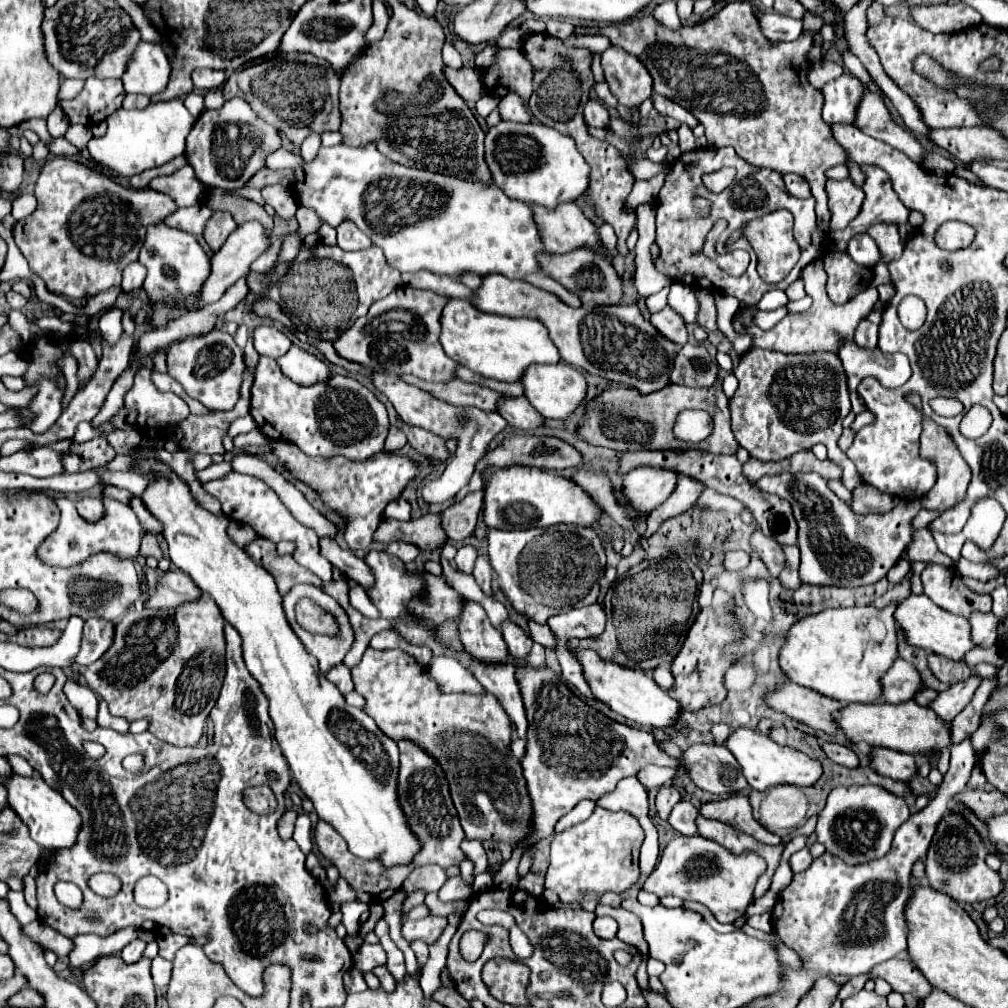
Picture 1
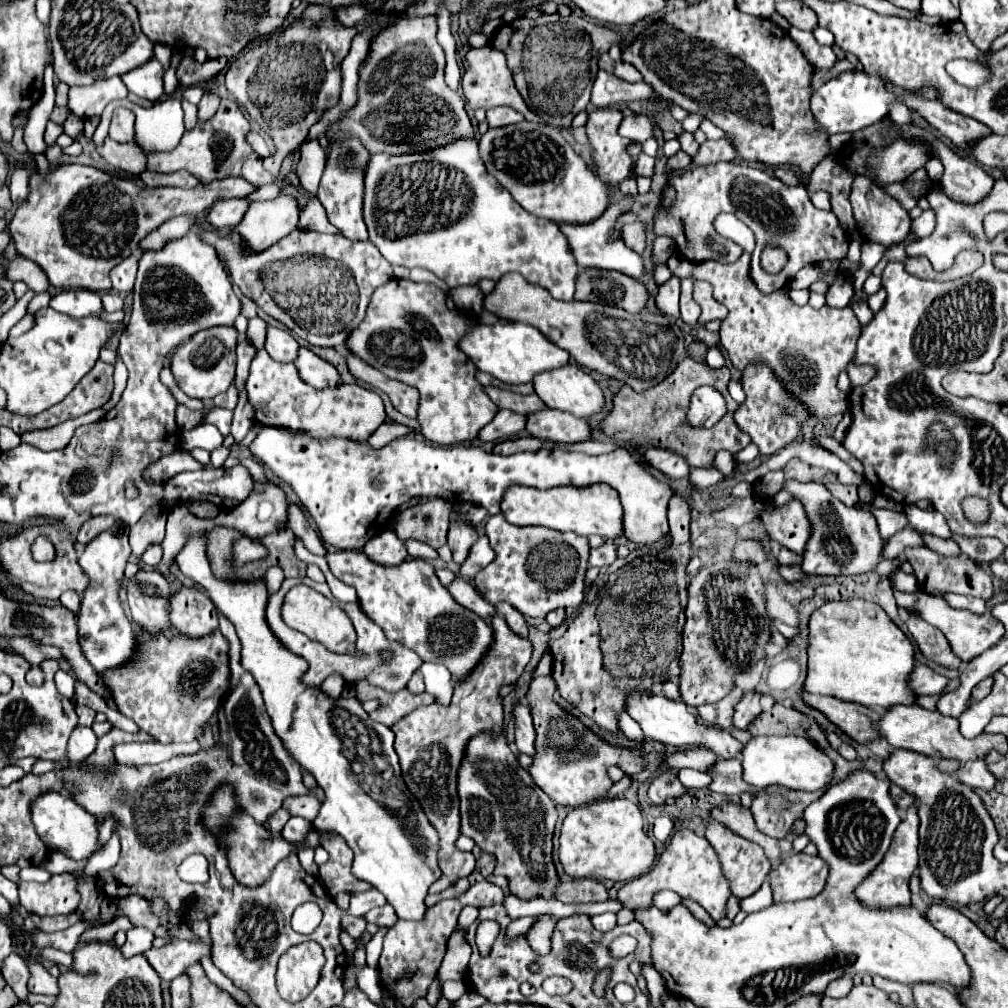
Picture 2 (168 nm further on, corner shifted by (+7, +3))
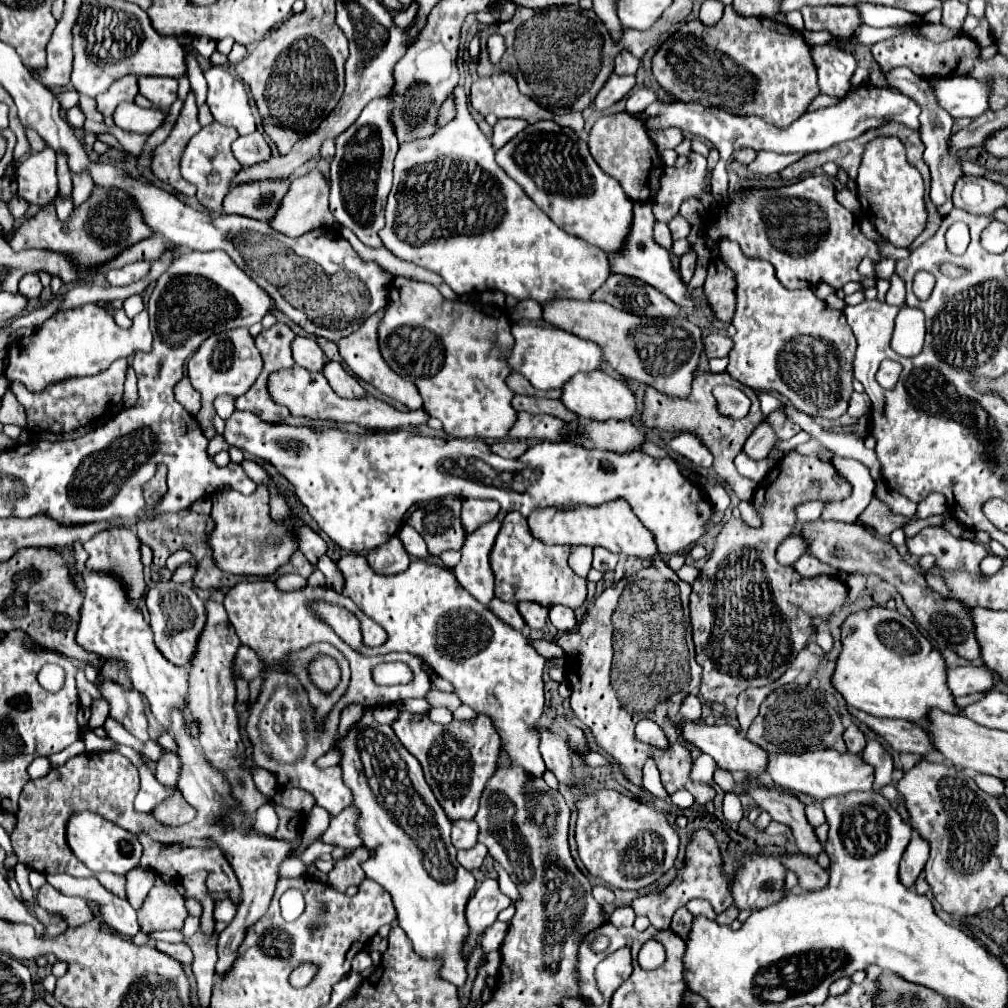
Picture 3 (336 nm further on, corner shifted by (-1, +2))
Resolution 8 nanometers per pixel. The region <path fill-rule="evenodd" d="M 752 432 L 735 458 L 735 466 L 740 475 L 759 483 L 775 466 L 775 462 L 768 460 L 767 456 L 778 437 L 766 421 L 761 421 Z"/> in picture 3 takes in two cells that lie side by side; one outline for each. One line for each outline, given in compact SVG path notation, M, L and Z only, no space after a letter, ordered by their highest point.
M761 421L752 432L750 437L745 441L742 451L751 459L761 461L767 458L772 448L775 447L778 437L766 421Z
M741 450L735 458L735 466L740 475L759 483L759 481L762 481L762 479L766 477L770 469L775 466L775 462L768 460L768 458L756 461L748 457L748 455Z

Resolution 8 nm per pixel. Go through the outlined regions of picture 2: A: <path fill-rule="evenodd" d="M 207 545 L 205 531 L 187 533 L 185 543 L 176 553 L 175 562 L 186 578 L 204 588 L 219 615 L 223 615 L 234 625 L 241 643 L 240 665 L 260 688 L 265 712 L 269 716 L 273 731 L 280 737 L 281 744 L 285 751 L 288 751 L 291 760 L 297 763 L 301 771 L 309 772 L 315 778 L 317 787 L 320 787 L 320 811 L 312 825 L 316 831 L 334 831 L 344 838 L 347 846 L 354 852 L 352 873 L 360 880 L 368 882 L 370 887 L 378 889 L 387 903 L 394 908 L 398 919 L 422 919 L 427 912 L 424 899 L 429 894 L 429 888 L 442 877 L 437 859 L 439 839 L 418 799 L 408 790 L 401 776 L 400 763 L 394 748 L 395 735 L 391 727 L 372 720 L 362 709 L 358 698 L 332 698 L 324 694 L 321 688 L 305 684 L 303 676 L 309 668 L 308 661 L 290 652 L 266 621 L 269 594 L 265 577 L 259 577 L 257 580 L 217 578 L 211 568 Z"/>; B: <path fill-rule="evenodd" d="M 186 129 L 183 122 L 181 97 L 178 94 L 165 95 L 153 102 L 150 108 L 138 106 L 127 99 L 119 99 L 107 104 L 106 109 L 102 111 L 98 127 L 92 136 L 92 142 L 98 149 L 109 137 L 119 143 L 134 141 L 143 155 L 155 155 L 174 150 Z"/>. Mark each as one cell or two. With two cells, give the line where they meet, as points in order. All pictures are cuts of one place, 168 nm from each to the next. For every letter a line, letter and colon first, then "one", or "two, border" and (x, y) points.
A: one
B: two, border (109, 136), (110, 116), (117, 107), (126, 107), (134, 116), (133, 140)

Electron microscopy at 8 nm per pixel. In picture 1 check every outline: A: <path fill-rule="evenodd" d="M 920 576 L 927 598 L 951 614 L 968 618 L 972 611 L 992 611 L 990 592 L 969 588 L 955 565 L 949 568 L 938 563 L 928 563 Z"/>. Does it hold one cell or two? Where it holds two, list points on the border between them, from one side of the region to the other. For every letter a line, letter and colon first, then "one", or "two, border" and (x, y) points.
A: one

